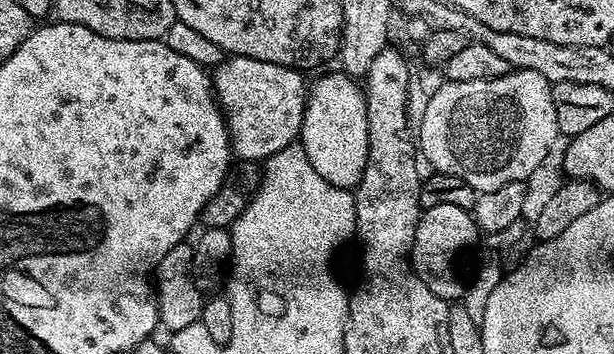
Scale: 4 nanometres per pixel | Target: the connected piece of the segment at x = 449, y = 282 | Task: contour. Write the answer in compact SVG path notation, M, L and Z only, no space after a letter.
M436 203L436 207L423 209L416 227L414 246L410 252L413 272L417 273L420 280L428 287L428 291L432 291L448 303L457 302L464 292L464 285L463 282L460 283L454 278L454 273L450 268L453 267L454 260L474 240L479 240L479 237L471 210L455 207L449 203Z

